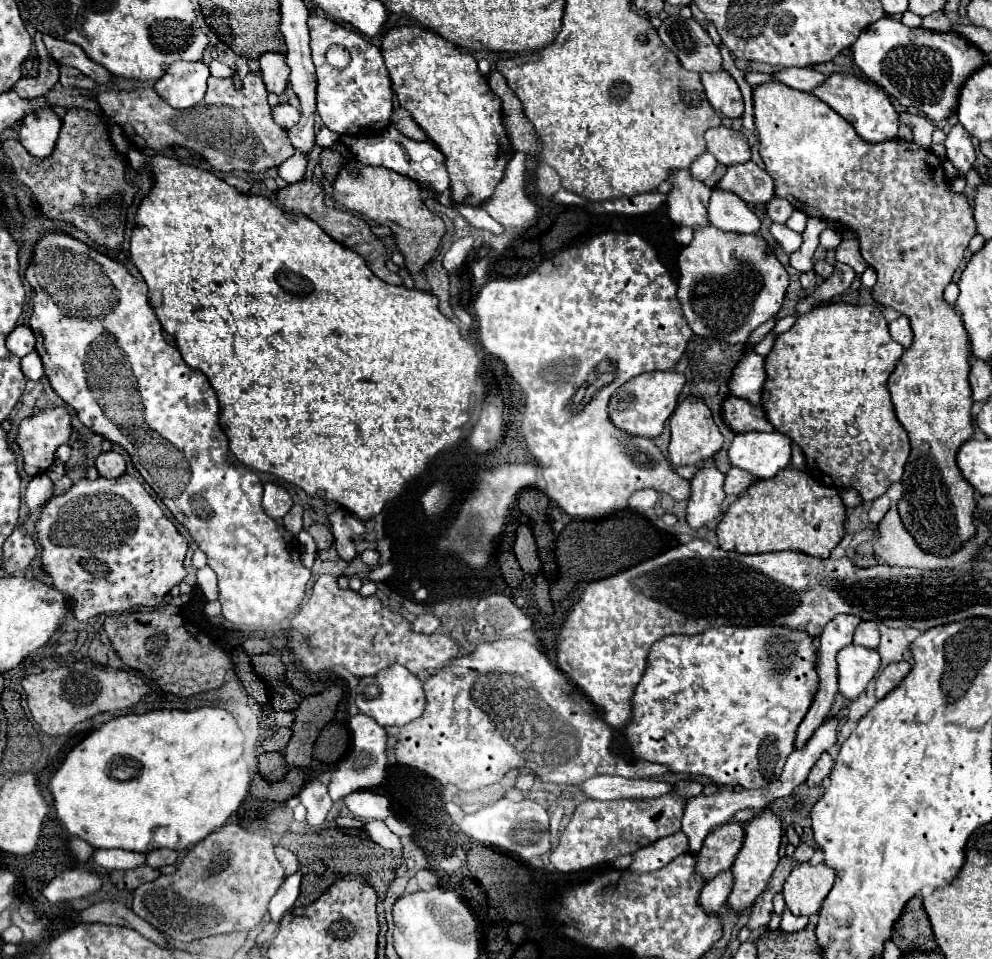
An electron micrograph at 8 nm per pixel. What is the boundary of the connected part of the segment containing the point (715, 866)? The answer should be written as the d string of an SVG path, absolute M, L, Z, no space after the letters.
M726 822L716 832L710 832L708 840L704 840L702 850L698 852L696 872L700 872L706 880L712 880L716 872L730 868L742 848L742 840L744 830L732 822Z

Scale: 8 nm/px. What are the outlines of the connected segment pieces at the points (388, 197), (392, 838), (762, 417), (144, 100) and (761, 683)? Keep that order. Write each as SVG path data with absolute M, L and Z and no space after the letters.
M356 160L348 162L334 180L334 200L372 218L376 224L388 226L394 232L400 252L404 254L406 268L412 274L422 272L422 268L436 256L438 244L446 234L444 222L424 206L418 184L382 166L364 166Z
M378 820L366 822L362 828L368 832L368 836L370 836L376 844L380 844L380 846L384 846L384 848L390 848L390 850L400 850L400 848L402 848L402 846L400 846L400 838L398 838L384 822L378 822Z
M730 396L722 406L724 422L734 432L772 432L774 426L768 422L762 406L754 406L742 398Z
M250 74L244 78L242 86L238 88L234 84L232 78L208 78L208 92L204 96L204 100L200 104L196 104L190 110L174 110L172 106L168 106L154 90L154 86L146 86L146 88L138 88L138 90L120 90L116 88L116 106L110 98L110 94L102 96L102 112L112 118L116 124L120 124L124 128L124 134L128 136L128 140L132 144L136 144L142 150L164 150L166 146L184 146L184 148L192 148L194 152L198 152L214 170L218 172L236 172L236 170L244 170L244 172L266 172L270 168L278 168L284 160L288 160L294 154L294 146L290 152L290 140L288 140L288 132L284 128L280 128L272 116L270 116L270 106L266 100L268 92L264 88L264 82L256 76Z
M720 626L696 636L670 634L648 652L642 680L632 694L632 718L622 728L632 752L676 774L706 776L718 786L762 788L778 780L792 752L796 728L820 686L816 674L818 640L790 626Z

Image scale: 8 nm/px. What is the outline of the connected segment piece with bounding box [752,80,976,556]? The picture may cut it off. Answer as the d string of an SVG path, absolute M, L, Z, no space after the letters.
M778 80L766 82L766 84L758 84L752 90L752 98L754 98L754 126L758 130L758 140L760 140L760 156L762 162L766 166L766 172L772 176L774 180L774 194L780 198L786 198L796 210L804 210L808 216L818 216L818 218L826 218L826 220L836 220L840 224L844 224L842 228L850 228L856 230L860 234L860 252L864 256L864 260L878 272L878 282L872 288L872 296L876 302L890 306L898 312L902 312L904 316L910 318L912 330L914 330L914 342L908 350L904 350L900 362L896 364L896 370L892 372L890 380L888 380L888 388L892 394L892 404L894 404L894 412L900 420L900 424L904 426L904 430L910 436L910 444L912 444L912 452L910 458L906 462L904 468L904 476L902 476L902 486L904 486L904 494L898 500L898 514L902 518L904 528L910 532L910 536L916 540L916 544L934 556L950 556L954 552L958 552L962 548L964 542L968 542L970 538L976 536L976 526L972 522L972 514L976 508L976 498L974 498L974 490L972 486L964 480L964 476L960 476L960 468L956 464L956 452L958 448L970 440L970 436L974 434L974 426L972 426L972 392L970 392L970 384L968 384L968 374L970 374L970 350L968 350L968 332L960 320L960 316L956 314L954 306L950 306L942 292L944 288L950 284L954 272L958 270L962 258L964 258L964 250L968 248L970 238L976 234L976 226L974 226L974 218L972 218L972 208L968 204L968 200L962 194L950 192L948 184L944 180L944 170L940 164L940 158L924 148L918 148L914 142L904 142L904 140L892 140L892 142L884 142L884 144L866 144L864 140L860 140L860 136L856 134L856 130L838 114L834 112L828 104L824 104L822 100L818 100L814 94L790 88Z

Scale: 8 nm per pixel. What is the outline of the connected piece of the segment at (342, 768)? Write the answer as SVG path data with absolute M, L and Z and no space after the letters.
M356 714L354 718L350 718L350 728L352 728L352 736L354 736L354 752L346 762L340 762L338 768L332 774L332 780L328 784L328 792L330 798L336 802L344 796L348 796L350 792L356 790L368 790L374 786L380 786L386 782L386 730L370 716L366 714Z

